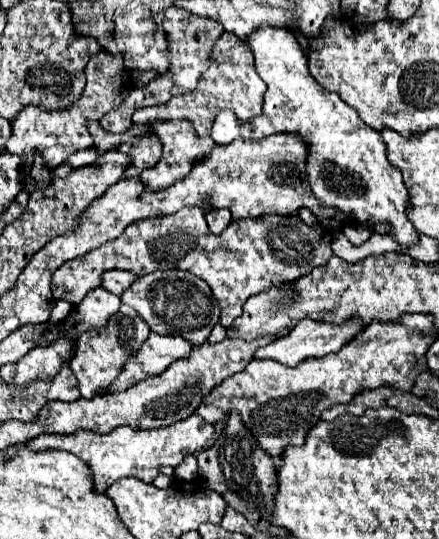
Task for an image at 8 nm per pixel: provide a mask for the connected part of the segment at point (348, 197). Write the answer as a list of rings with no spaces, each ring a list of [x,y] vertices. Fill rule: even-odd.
[[[259,26],[249,38],[247,44],[255,56],[255,68],[257,74],[263,78],[263,82],[269,86],[265,92],[265,104],[263,104],[263,116],[251,118],[247,122],[237,120],[233,112],[225,112],[225,116],[217,114],[211,138],[215,144],[229,144],[237,138],[243,140],[257,140],[267,138],[271,134],[297,134],[305,146],[307,146],[307,178],[311,184],[311,190],[317,200],[325,206],[333,206],[341,210],[343,214],[349,214],[355,222],[359,222],[363,228],[375,230],[381,222],[389,222],[389,236],[399,242],[401,248],[411,248],[419,240],[419,232],[407,218],[407,206],[409,206],[409,192],[403,184],[401,172],[387,160],[385,144],[379,138],[377,130],[365,126],[357,112],[345,104],[337,94],[327,92],[319,86],[319,82],[309,74],[307,56],[303,54],[303,48],[299,46],[293,32],[285,28],[275,26]]]

